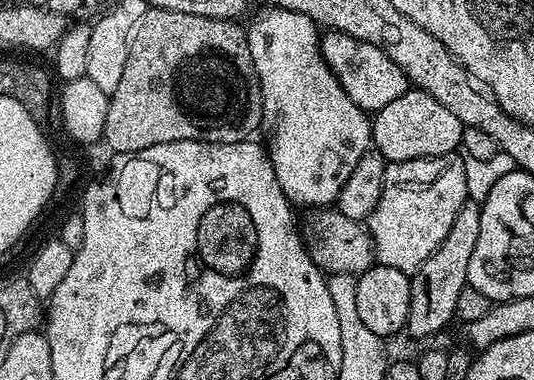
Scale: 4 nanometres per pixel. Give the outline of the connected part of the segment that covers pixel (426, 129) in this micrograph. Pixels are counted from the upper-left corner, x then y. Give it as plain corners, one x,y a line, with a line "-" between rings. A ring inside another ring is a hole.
407,89
405,94
396,96
392,104
384,104
372,118
372,146
391,162
435,158
441,154
453,154
462,145
463,124
422,90

